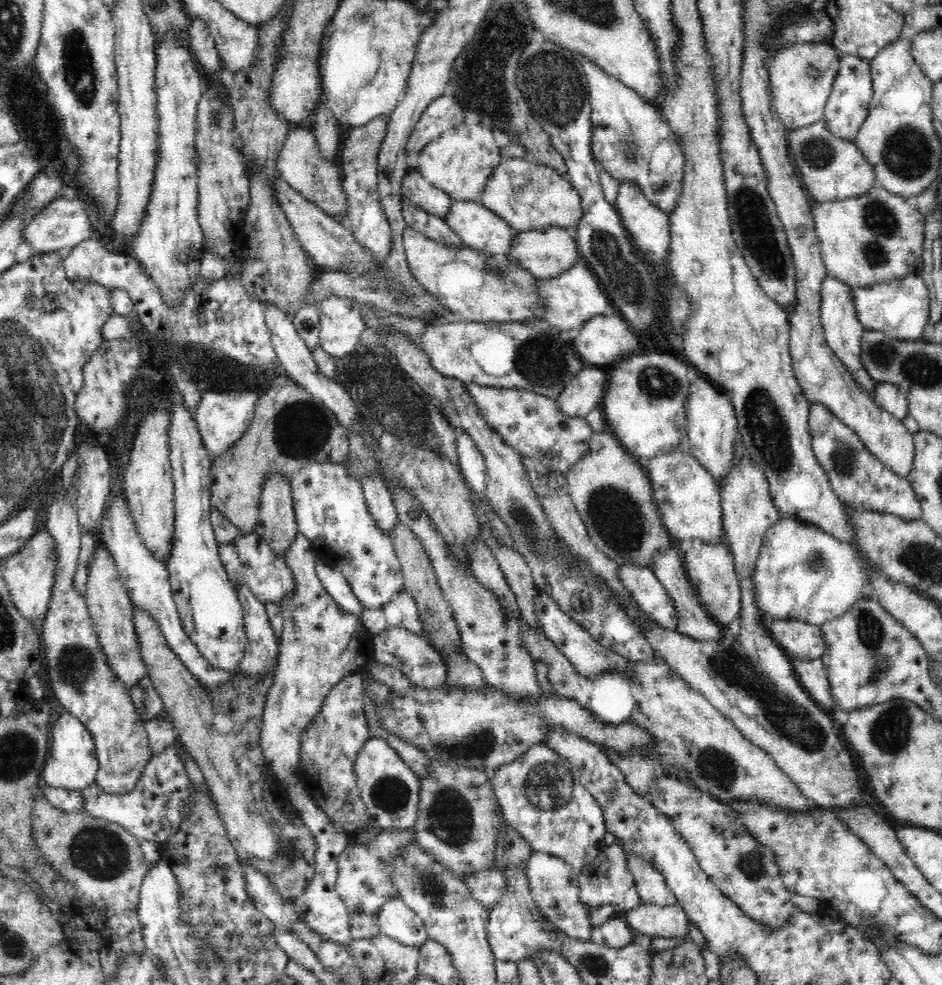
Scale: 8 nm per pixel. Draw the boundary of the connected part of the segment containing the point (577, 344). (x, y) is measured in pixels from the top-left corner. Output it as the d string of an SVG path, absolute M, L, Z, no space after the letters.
M620 312L590 318L573 340L576 354L587 365L612 365L640 348L636 332Z

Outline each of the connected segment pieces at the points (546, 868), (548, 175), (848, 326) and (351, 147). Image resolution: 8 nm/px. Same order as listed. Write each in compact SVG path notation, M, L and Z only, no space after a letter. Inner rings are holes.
M532 851L525 871L531 895L541 910L541 914L564 932L569 940L578 938L588 942L592 934L589 910L586 905L580 903L578 873L572 869L572 866L552 854Z
M525 156L502 159L488 178L484 194L480 199L486 208L508 222L516 233L542 230L548 226L577 228L583 216L580 193L574 188L570 179L562 176L554 168ZM528 174L530 178L528 180L522 178L524 184L518 186L516 180Z
M827 274L824 277L820 291L820 320L824 328L825 339L829 348L832 349L833 352L836 353L838 359L844 363L848 372L856 379L856 383L858 383L864 391L868 391L870 398L873 398L873 390L878 382L868 374L865 366L861 364L861 338L865 329L857 317L850 288L851 286L849 284L844 284L840 279L836 279L832 277L832 275Z
M384 114L363 127L354 127L349 137L342 143L338 154L342 182L348 199L347 216L351 224L350 229L358 242L364 246L364 251L382 263L386 262L392 250L392 233L384 207L380 203L377 160L382 141L387 135L389 122L389 114Z

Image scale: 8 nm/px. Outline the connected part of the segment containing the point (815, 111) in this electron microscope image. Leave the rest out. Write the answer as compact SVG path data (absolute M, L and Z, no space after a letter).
M804 42L775 52L769 63L770 86L776 113L790 132L823 120L823 112L839 72L837 49L830 43Z

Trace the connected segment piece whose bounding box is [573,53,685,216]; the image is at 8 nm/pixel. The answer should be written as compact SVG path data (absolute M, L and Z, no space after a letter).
M573 53L574 58L581 64L589 85L589 101L591 106L592 136L591 153L599 160L602 168L613 176L619 183L624 180L635 182L641 193L662 212L672 214L676 203L680 200L681 182L684 176L685 156L676 135L670 130L657 104L648 103L636 91L628 88L608 74L594 62L582 55Z

